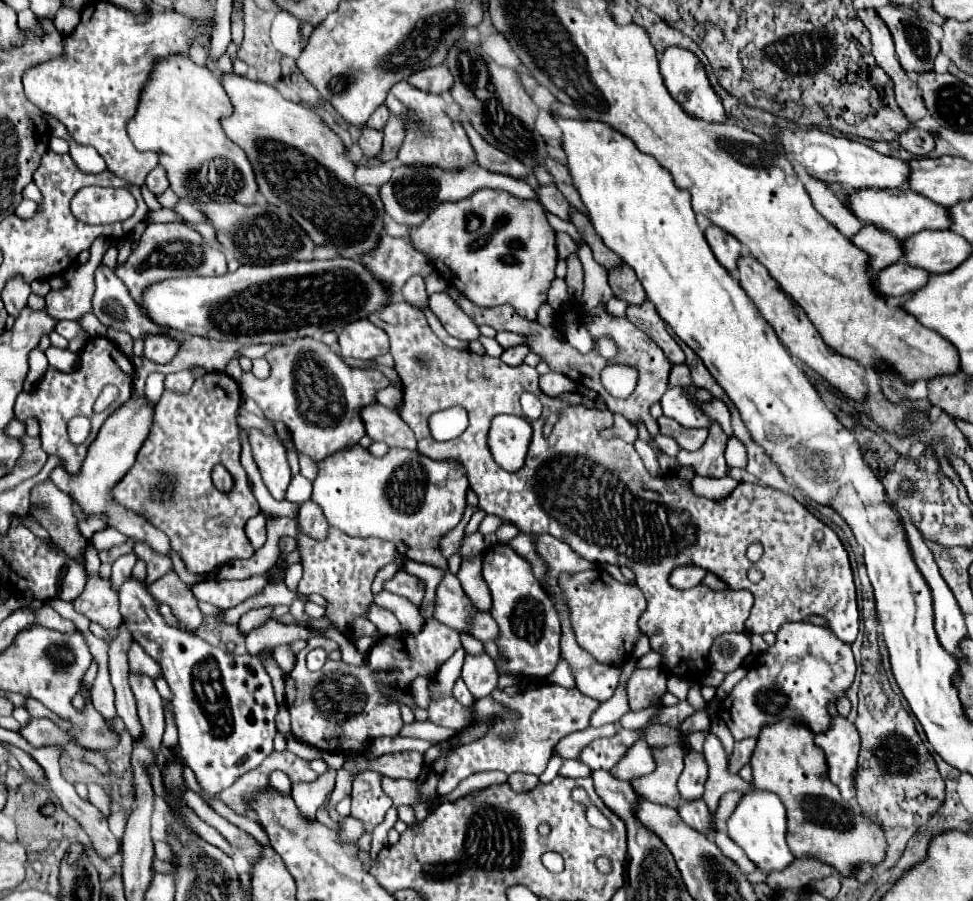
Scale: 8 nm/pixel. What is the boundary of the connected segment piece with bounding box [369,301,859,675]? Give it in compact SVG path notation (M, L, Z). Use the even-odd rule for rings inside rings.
M391 301L383 311L375 311L369 315L369 321L381 327L389 339L391 339L391 355L395 359L395 369L403 383L405 393L405 405L401 409L401 417L405 423L413 429L417 437L417 449L419 453L431 457L431 459L451 459L457 457L469 477L471 489L479 497L479 509L501 517L505 523L515 525L521 533L549 533L557 539L563 539L569 543L569 547L585 557L587 561L595 561L597 565L611 563L617 567L629 567L635 577L637 585L643 591L647 599L647 609L639 617L639 629L649 637L651 647L655 651L663 651L663 669L673 675L677 667L691 669L691 675L703 675L707 671L707 657L709 647L713 645L715 637L731 631L743 631L745 619L747 619L747 633L777 633L783 623L801 621L807 615L823 615L831 623L831 631L845 643L853 643L859 633L859 609L857 609L857 593L853 583L853 569L847 557L847 551L843 543L839 541L837 533L819 521L805 505L795 501L791 495L775 491L771 487L761 487L757 483L741 483L737 485L723 501L711 501L705 497L699 497L693 493L693 487L679 479L675 473L651 477L645 469L639 453L631 443L625 443L621 439L605 441L597 435L599 429L613 425L613 413L599 411L589 405L575 405L563 403L563 399L553 399L543 395L539 389L539 373L529 365L517 365L509 367L501 359L489 357L489 355L475 355L473 351L457 351L447 347L437 339L437 335L431 331L425 313L411 307L403 301ZM523 391L535 393L543 403L543 415L537 421L529 421L533 427L533 437L529 443L525 465L519 471L503 471L499 467L487 447L487 431L491 425L491 419L499 413L513 413L517 417L523 415L519 397ZM447 407L463 407L469 413L469 427L451 441L439 443L431 437L427 419ZM565 409L565 417L561 417L553 425L553 433L549 439L543 437L543 427L547 423L547 417L557 411ZM815 531L823 531L825 539L817 541ZM759 543L765 551L763 557L757 563L751 563L745 553L747 547ZM685 565L697 565L705 571L717 575L721 581L725 581L735 591L713 591L705 589L703 585L689 589L689 591L675 591L669 585L669 575L677 567ZM749 569L759 569L763 573L763 579L759 583L751 583L747 579Z

